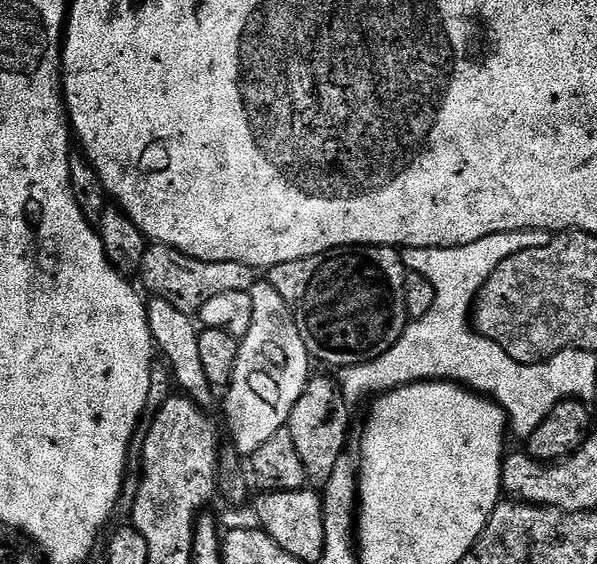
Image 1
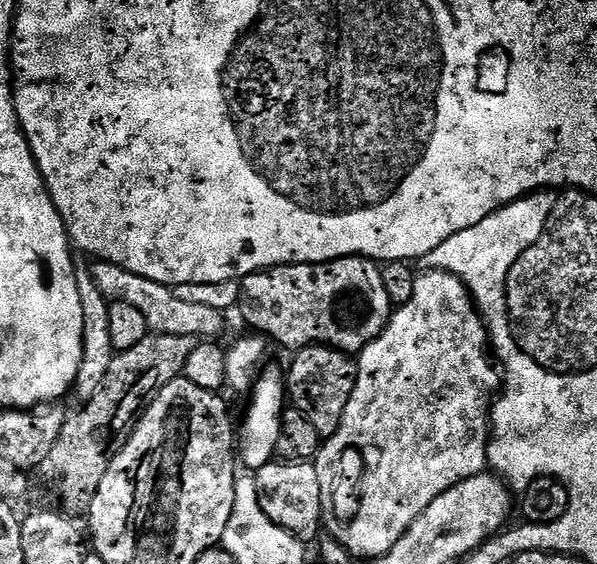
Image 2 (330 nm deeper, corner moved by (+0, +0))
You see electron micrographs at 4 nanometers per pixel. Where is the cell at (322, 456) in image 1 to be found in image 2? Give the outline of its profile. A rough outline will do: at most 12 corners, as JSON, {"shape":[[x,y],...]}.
{"shape":[[309,344],[288,372],[291,407],[335,432],[356,385],[357,361]]}

